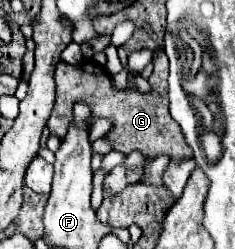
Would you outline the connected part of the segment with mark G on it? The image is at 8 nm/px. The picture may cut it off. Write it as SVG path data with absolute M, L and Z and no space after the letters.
M162 48L154 50L152 62L154 62L154 70L150 74L152 90L146 94L142 94L138 90L128 90L128 88L118 90L108 74L108 70L92 60L86 60L78 66L60 62L56 66L56 104L48 118L46 128L50 130L50 134L54 134L62 140L66 136L70 124L74 122L74 104L84 102L90 108L92 118L112 120L112 128L104 134L104 138L112 144L112 150L122 152L122 154L130 154L130 152L138 150L148 160L154 160L162 154L166 154L174 162L190 160L192 150L184 144L184 134L182 134L180 126L168 114L168 82L166 82L168 58L164 56Z

